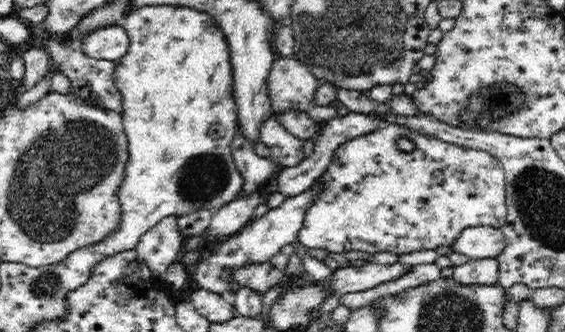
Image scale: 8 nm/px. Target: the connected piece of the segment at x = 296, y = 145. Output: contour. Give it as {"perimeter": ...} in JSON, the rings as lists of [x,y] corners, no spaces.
{"perimeter":[[[275,115],[261,126],[259,142],[270,146],[272,158],[283,168],[298,166],[306,158],[302,140],[286,131]]]}

